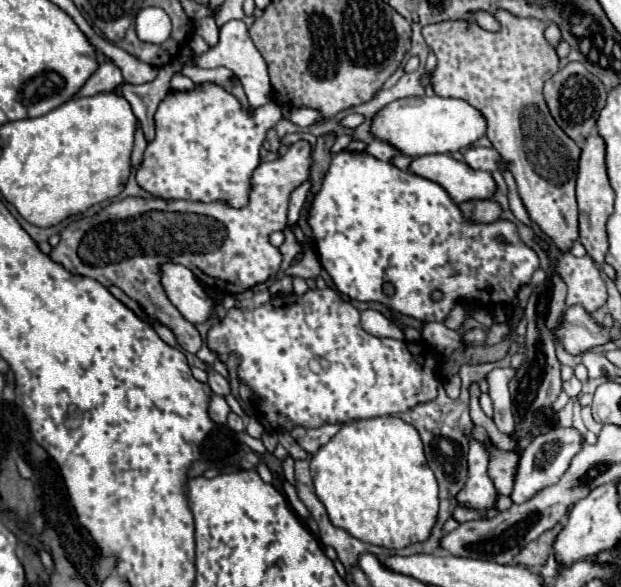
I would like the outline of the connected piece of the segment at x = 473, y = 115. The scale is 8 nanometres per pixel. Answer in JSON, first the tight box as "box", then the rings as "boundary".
{"box":[370,97,486,157],"boundary":[[[404,97],[382,107],[370,123],[374,139],[392,145],[400,155],[420,157],[430,153],[454,153],[470,147],[486,133],[486,121],[480,111],[462,99],[444,97]]]}

